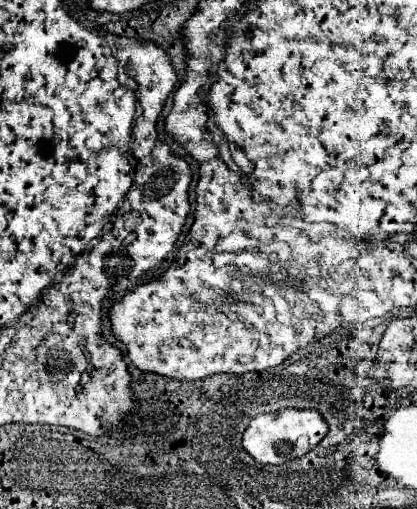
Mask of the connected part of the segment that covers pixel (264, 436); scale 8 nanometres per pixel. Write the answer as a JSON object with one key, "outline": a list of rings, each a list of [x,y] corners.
{"outline":[[[280,409],[276,413],[256,415],[242,435],[242,447],[246,453],[264,465],[282,465],[296,457],[302,457],[310,449],[314,449],[324,435],[328,433],[328,423],[322,413],[316,409]]]}

